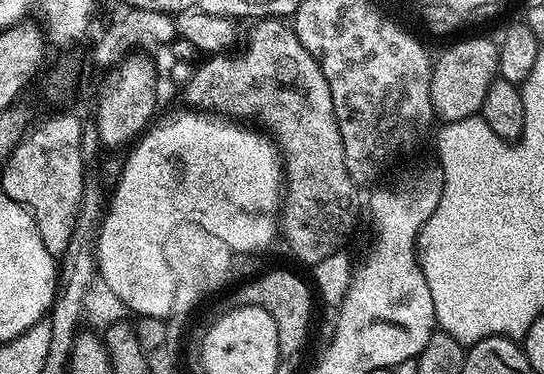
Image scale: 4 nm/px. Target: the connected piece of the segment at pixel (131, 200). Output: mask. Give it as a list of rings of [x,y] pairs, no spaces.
[[[204,111],[189,112],[182,113],[179,117],[164,122],[163,125],[155,124],[129,150],[131,153],[127,155],[126,166],[123,167],[122,174],[118,177],[118,186],[114,189],[114,198],[112,196],[109,198],[108,208],[105,210],[98,231],[96,262],[100,281],[116,293],[131,314],[134,312],[134,315],[138,317],[161,317],[166,319],[166,305],[170,305],[170,273],[162,273],[162,261],[158,261],[158,237],[162,237],[162,225],[170,225],[170,221],[178,221],[178,217],[194,217],[194,221],[206,221],[206,225],[210,225],[210,229],[215,228],[224,232],[227,241],[230,241],[230,245],[238,245],[238,255],[248,255],[248,253],[256,252],[257,249],[264,248],[265,245],[272,244],[274,233],[276,237],[280,229],[280,184],[284,177],[280,170],[280,155],[270,139],[267,136],[261,135],[262,137],[260,137],[253,133],[253,131],[256,131],[245,124],[233,123],[231,120],[209,115]]]

